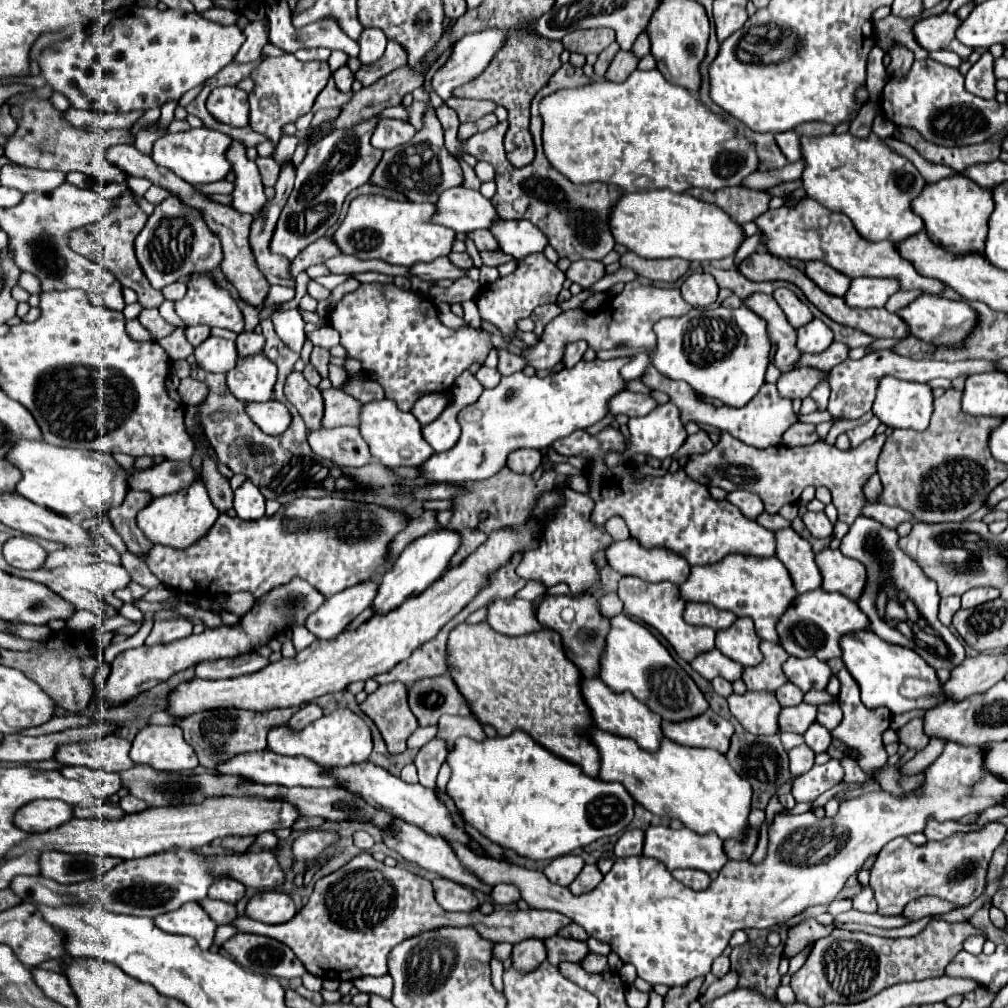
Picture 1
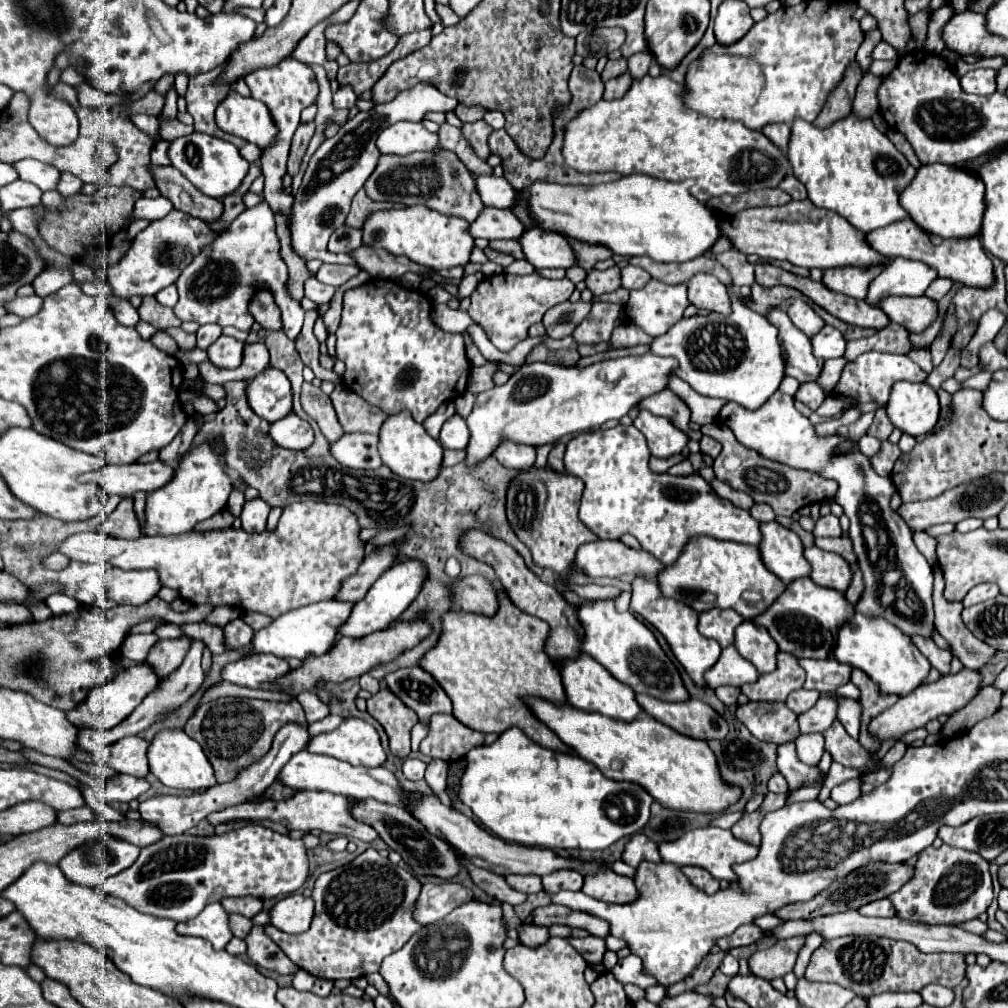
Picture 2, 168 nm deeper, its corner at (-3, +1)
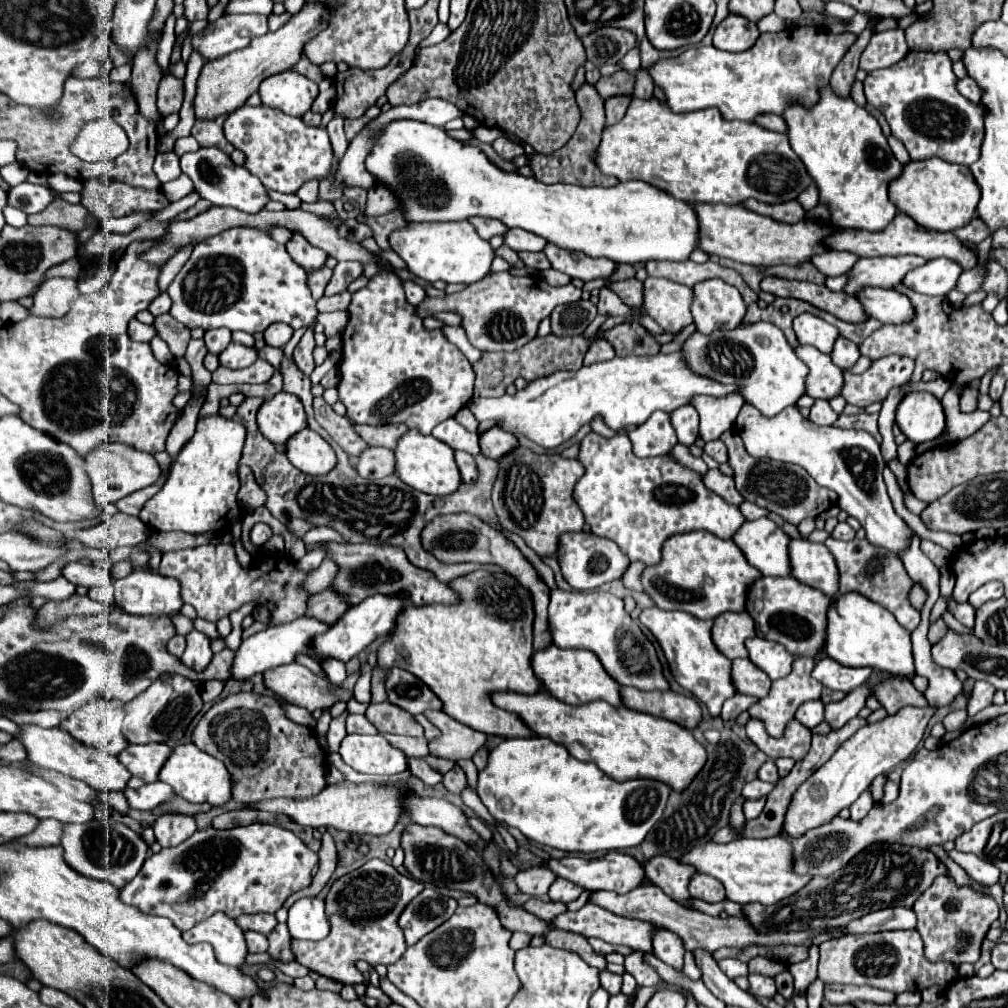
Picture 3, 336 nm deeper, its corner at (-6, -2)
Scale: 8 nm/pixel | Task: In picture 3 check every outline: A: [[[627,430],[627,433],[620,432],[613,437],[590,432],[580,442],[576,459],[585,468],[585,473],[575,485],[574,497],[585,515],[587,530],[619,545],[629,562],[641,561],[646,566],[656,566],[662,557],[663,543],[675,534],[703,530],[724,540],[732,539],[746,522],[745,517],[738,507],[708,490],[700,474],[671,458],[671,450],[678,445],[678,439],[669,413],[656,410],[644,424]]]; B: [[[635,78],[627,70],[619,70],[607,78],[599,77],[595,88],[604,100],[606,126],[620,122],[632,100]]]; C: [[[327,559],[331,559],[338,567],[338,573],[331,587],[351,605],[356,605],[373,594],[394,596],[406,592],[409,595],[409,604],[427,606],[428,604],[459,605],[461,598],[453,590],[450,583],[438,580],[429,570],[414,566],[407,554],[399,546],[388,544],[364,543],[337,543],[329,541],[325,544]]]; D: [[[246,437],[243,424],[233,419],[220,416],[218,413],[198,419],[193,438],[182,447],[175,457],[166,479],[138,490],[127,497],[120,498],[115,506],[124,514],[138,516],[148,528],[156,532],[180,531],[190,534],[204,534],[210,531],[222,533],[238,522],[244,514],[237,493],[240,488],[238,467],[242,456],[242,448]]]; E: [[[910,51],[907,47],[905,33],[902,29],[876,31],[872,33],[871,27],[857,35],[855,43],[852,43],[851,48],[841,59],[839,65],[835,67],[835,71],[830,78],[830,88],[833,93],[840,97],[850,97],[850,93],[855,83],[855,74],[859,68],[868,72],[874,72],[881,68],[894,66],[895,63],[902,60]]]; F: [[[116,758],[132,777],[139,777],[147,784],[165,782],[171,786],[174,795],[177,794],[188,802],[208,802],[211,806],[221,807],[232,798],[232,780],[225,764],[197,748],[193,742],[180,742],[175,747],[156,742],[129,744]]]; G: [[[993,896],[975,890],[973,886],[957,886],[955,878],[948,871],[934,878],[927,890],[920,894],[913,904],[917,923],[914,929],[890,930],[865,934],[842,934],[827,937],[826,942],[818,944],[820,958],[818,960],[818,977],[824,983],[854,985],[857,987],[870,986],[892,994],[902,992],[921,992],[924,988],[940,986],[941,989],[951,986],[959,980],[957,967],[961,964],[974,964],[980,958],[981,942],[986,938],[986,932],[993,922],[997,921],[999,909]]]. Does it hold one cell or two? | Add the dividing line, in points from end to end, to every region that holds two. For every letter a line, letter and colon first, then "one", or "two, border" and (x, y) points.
A: two, border (626, 433), (631, 442), (631, 449), (641, 457), (669, 454)
B: two, border (631, 95), (624, 93), (611, 95), (604, 101)
C: one
D: two, border (161, 482), (161, 487), (142, 506), (138, 515)
E: two, border (873, 33), (859, 58), (860, 67)
F: two, border (172, 747), (169, 755), (160, 767), (157, 775), (158, 780)
G: two, border (914, 928), (922, 941), (923, 953), (930, 961), (946, 960), (956, 967)

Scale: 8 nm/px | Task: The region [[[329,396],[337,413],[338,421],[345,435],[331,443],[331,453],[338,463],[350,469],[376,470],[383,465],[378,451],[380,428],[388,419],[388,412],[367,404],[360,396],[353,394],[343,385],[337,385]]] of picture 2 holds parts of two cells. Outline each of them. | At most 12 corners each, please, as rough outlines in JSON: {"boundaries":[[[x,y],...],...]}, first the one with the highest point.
{"boundaries":[[[343,385],[329,396],[345,433],[379,435],[388,412]],[[345,433],[331,443],[344,467],[383,465],[377,435]]]}

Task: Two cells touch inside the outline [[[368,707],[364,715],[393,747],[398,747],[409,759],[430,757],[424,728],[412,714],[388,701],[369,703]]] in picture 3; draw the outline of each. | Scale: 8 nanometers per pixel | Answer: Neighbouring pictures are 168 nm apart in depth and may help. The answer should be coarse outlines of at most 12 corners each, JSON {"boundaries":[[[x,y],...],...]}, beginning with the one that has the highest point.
{"boundaries":[[[391,702],[365,712],[378,733],[424,737],[412,714]],[[384,736],[409,759],[430,757],[425,737]]]}

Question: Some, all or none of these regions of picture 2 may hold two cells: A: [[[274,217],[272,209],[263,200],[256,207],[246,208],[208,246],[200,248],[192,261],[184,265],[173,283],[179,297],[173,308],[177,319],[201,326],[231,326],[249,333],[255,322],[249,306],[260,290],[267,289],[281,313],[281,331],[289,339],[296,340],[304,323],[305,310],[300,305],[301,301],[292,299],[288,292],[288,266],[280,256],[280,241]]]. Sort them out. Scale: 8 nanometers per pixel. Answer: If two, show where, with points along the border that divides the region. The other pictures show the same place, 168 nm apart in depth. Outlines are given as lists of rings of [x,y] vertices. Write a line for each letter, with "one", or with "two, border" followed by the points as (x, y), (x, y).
A: one

